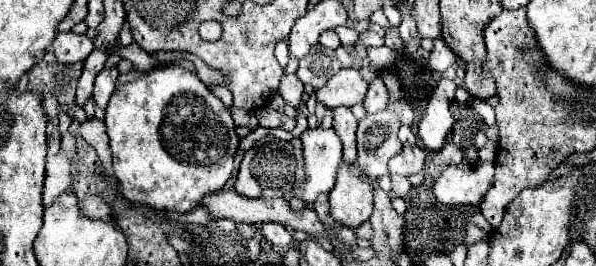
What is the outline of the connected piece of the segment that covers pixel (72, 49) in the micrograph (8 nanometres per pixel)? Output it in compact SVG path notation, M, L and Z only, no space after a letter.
M58 32L52 42L52 52L60 64L82 62L92 50L94 50L92 40L84 34L74 32Z

